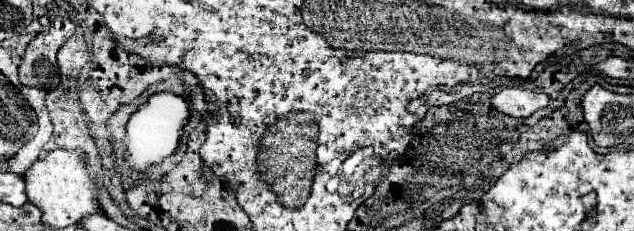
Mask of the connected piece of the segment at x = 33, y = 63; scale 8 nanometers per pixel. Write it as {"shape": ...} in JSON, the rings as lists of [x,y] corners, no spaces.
{"shape":[[[59,16],[51,22],[51,28],[37,34],[29,44],[19,62],[19,82],[23,86],[35,86],[43,90],[51,90],[59,84],[59,68],[57,68],[57,50],[73,36],[75,24]]]}

